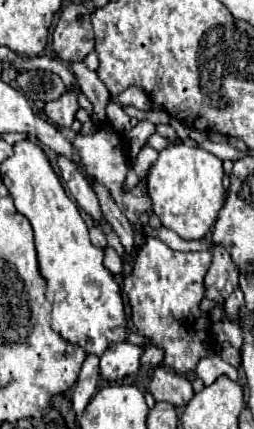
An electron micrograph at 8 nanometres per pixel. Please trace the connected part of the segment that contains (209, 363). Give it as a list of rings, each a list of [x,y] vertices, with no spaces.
[[[210,353],[204,359],[200,359],[200,363],[196,365],[196,375],[204,381],[204,385],[214,383],[220,375],[228,375],[230,379],[236,379],[236,367],[230,365],[228,361],[224,361],[218,353]]]

